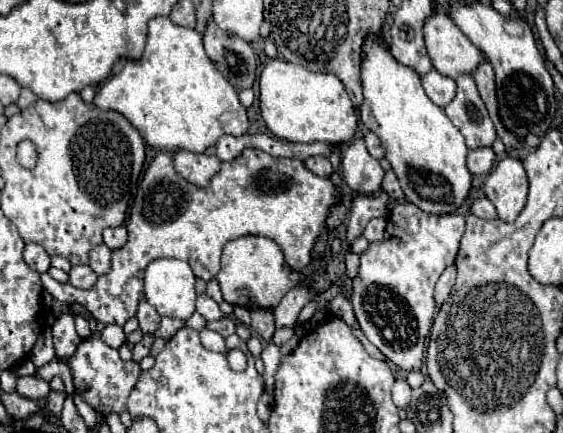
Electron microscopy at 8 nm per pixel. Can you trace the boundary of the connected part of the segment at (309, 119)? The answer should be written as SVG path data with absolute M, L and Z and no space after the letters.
M270 60L260 74L260 112L268 130L288 142L350 142L356 134L358 116L352 102L334 74L310 72L286 60Z

